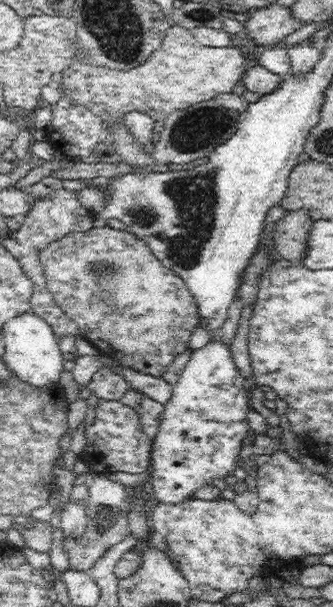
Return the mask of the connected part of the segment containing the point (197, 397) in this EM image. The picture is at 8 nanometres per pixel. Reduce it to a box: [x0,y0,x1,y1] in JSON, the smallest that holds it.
[146,338,250,504]

